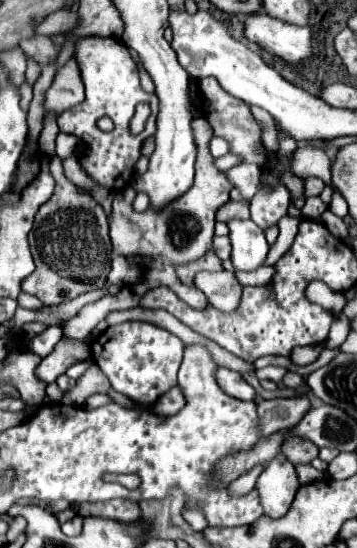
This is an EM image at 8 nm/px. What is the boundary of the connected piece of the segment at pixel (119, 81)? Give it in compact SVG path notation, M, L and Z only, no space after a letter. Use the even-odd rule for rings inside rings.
M97 35L75 39L75 59L85 85L85 101L81 101L77 107L59 113L57 123L63 133L79 137L81 143L85 145L83 153L79 155L79 165L83 167L83 171L87 171L87 175L101 187L109 191L119 191L125 185L129 185L129 179L133 177L133 167L141 157L143 141L155 135L155 117L159 111L159 99L157 95L145 93L141 89L137 65L133 63L129 49L121 39L97 37ZM137 103L149 103L151 115L145 123L145 131L139 135L131 135L129 121L135 113ZM101 117L109 117L115 123L115 129L111 133L103 133L97 127L97 119Z

